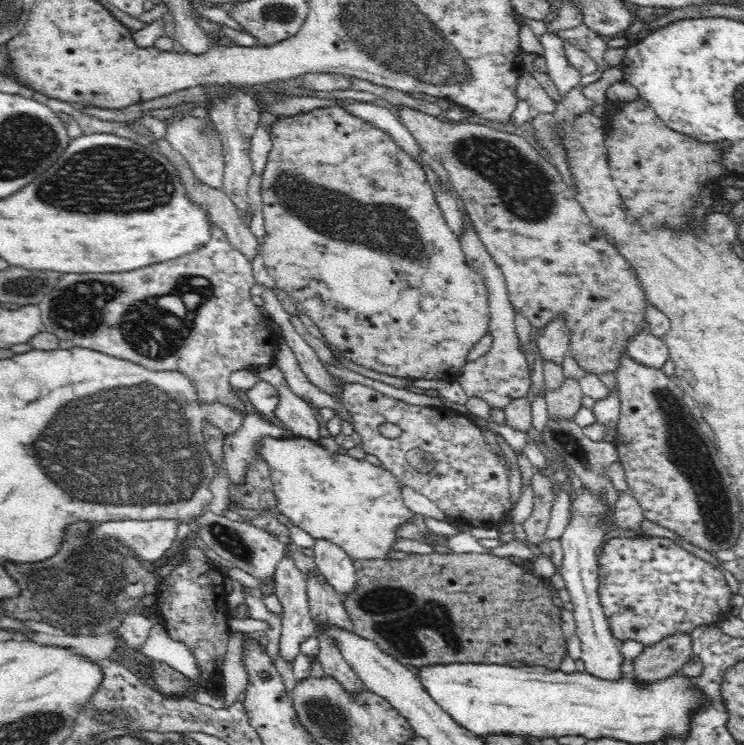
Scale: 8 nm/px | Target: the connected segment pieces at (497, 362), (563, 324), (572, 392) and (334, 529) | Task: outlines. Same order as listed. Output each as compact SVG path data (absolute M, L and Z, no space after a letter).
M466 215L463 218L462 247L470 262L470 267L474 267L486 277L486 283L490 284L491 301L491 322L490 334L494 341L494 348L490 354L484 354L481 359L476 362L468 362L460 367L453 380L460 383L467 394L478 396L488 401L494 408L506 408L508 404L512 404L512 400L518 400L524 397L532 396L530 388L532 388L532 380L530 372L533 370L532 364L526 359L526 355L521 351L518 340L518 332L516 331L516 312L515 307L510 301L508 295L508 286L506 286L506 276L502 272L502 268L498 266L498 262L494 260L494 256L490 254L486 244L480 238L474 222Z
M563 316L552 321L546 328L537 330L536 338L541 348L543 358L562 363L569 354L572 331Z
M567 378L560 388L547 392L547 409L550 418L566 420L573 419L574 416L580 412L580 408L584 406L584 402L582 401L584 400L584 396L587 396L587 394L582 391L582 387L580 387L580 381L578 381L578 379Z
M264 440L264 456L272 466L272 480L280 496L280 512L317 540L330 540L355 560L388 558L396 530L414 518L404 502L402 484L379 463L334 456L311 440Z

